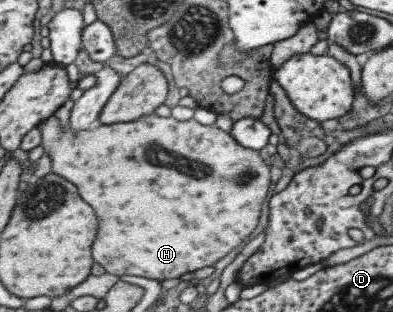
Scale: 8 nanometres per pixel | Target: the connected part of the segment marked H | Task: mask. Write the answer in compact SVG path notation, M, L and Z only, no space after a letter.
M151 113L149 116L141 116L133 122L101 125L95 130L83 131L71 131L69 126L60 129L59 121L51 116L49 119L39 122L37 128L41 132L40 146L43 148L43 154L51 159L51 173L61 176L61 178L73 184L77 188L79 196L95 210L99 226L97 226L97 236L93 240L90 254L92 261L97 262L107 274L117 276L129 274L141 276L141 278L151 278L159 282L167 280L167 278L178 278L185 272L193 272L203 268L203 266L215 264L219 258L229 254L247 238L247 235L259 222L259 210L261 210L261 202L263 202L269 188L272 168L259 157L257 151L239 146L228 133L226 134L214 125L201 126L193 119L177 122L172 117L159 118L159 116Z

